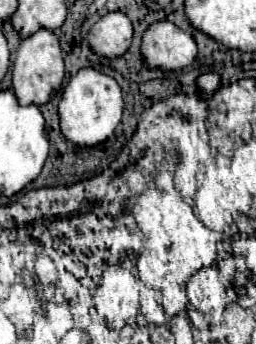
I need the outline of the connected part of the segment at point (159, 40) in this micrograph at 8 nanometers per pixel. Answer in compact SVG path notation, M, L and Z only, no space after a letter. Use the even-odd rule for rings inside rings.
M158 21L146 29L142 53L148 67L182 69L194 61L198 49L192 35L170 21Z

